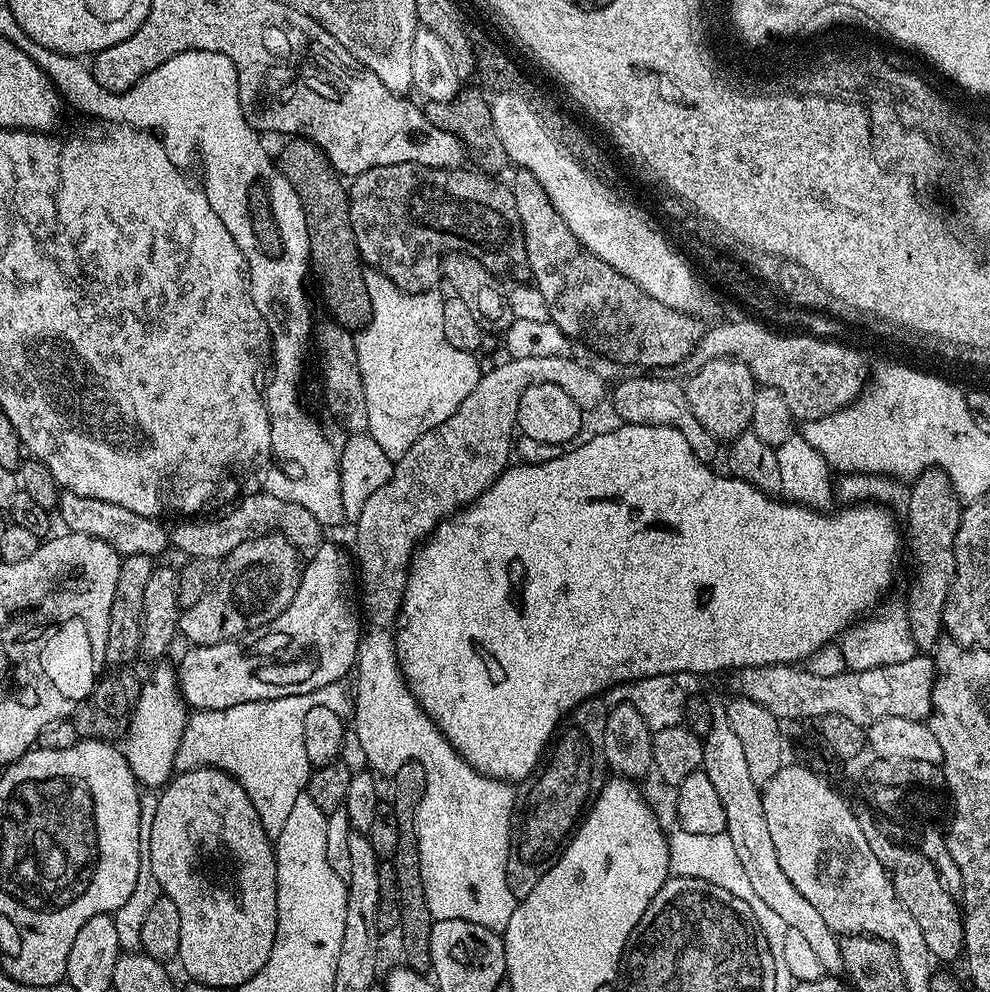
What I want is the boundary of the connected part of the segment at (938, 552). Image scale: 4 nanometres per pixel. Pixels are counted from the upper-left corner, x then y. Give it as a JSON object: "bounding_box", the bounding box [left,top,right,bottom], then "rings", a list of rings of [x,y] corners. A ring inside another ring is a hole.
{"bounding_box":[904,468,963,650],"rings":[[[928,468],[911,483],[911,494],[908,510],[904,513],[906,524],[906,544],[910,546],[910,554],[914,562],[914,582],[908,588],[908,600],[906,607],[908,612],[908,622],[910,634],[917,649],[932,650],[942,638],[944,627],[944,603],[948,601],[948,589],[951,588],[953,576],[956,573],[956,563],[954,562],[953,544],[958,526],[961,522],[963,512],[961,501],[952,489],[948,475],[938,468]]]}

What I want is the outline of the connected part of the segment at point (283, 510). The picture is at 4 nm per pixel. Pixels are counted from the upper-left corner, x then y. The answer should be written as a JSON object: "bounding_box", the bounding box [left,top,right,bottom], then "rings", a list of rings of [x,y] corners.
{"bounding_box":[171,490,322,561],"rings":[[[257,490],[253,496],[246,496],[229,508],[223,516],[195,522],[180,522],[176,529],[171,529],[171,543],[185,552],[185,557],[214,558],[218,561],[223,561],[225,556],[238,550],[242,542],[250,542],[256,536],[267,536],[270,532],[280,533],[301,550],[315,549],[316,545],[321,543],[322,526],[316,521],[314,514],[310,514],[310,510],[286,502],[282,498],[274,498],[274,494],[263,490]]]}

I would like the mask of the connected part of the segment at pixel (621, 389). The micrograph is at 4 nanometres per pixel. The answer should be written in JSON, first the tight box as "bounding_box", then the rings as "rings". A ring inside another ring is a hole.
{"bounding_box":[610,374,718,465],"rings":[[[632,374],[629,380],[624,380],[616,389],[611,389],[610,404],[625,424],[653,424],[666,426],[678,430],[686,442],[690,442],[690,450],[694,450],[696,457],[703,464],[711,465],[716,456],[718,441],[716,437],[694,418],[694,410],[690,410],[690,402],[684,393],[684,384],[681,381],[667,380],[664,374]]]}

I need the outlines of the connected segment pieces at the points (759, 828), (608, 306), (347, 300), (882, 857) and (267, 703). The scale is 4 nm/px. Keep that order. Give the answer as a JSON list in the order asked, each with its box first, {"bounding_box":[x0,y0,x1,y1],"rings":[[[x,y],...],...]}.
[{"bounding_box":[702,698,844,974],"rings":[[[718,698],[712,700],[712,725],[710,734],[702,737],[704,746],[704,763],[702,770],[710,783],[714,785],[714,791],[722,802],[722,810],[726,810],[726,826],[724,831],[728,833],[730,842],[734,842],[734,850],[746,870],[746,878],[759,896],[779,914],[782,922],[786,922],[788,928],[799,930],[814,949],[816,956],[822,961],[825,973],[840,974],[844,972],[844,963],[840,953],[840,940],[837,933],[822,922],[822,914],[798,894],[794,882],[786,878],[786,870],[778,866],[778,854],[774,854],[774,842],[770,839],[770,829],[766,826],[766,814],[762,814],[762,788],[750,778],[750,769],[746,763],[746,753],[742,750],[742,742],[738,734],[734,734],[734,726],[728,721],[728,710],[725,701]]]},{"bounding_box":[510,168,702,370],"rings":[[[516,168],[513,171],[510,187],[514,194],[514,207],[518,209],[518,218],[522,222],[522,234],[526,242],[526,258],[528,259],[528,271],[530,280],[536,283],[536,288],[540,291],[540,296],[544,299],[544,304],[548,307],[547,319],[552,321],[562,334],[573,342],[585,344],[588,348],[593,348],[600,356],[605,356],[608,360],[617,360],[620,364],[633,364],[636,370],[668,370],[674,364],[683,365],[692,351],[696,349],[696,344],[700,341],[702,327],[695,315],[679,312],[670,306],[662,306],[650,294],[646,294],[630,278],[618,274],[614,266],[602,262],[592,252],[582,250],[580,240],[574,238],[570,226],[562,222],[558,210],[546,198],[546,190],[530,174],[530,170]]]},{"bounding_box":[278,138,372,330],"rings":[[[292,138],[278,156],[278,167],[290,186],[298,194],[304,207],[308,227],[308,259],[311,271],[320,279],[320,296],[332,311],[335,323],[349,330],[360,330],[367,325],[372,315],[368,278],[365,265],[350,226],[348,209],[348,188],[341,177],[332,171],[332,164],[326,154],[312,140]]]},{"bounding_box":[855,807,965,962],"rings":[[[857,807],[855,813],[858,826],[862,826],[862,834],[866,834],[866,842],[870,842],[870,850],[874,850],[874,858],[882,862],[892,880],[896,897],[902,902],[902,906],[906,906],[906,910],[910,910],[910,918],[918,922],[918,930],[922,930],[922,939],[925,940],[926,946],[930,946],[930,954],[940,962],[956,960],[959,956],[961,959],[965,955],[962,908],[957,897],[952,896],[942,886],[938,870],[915,847],[903,848],[902,845],[895,844],[880,829],[880,820],[874,815],[871,807]]]},{"bounding_box":[176,683,354,804],"rings":[[[343,683],[327,684],[301,696],[242,702],[242,706],[230,706],[226,710],[193,711],[177,748],[176,772],[189,772],[205,766],[217,768],[240,783],[242,790],[250,794],[250,802],[260,804],[258,788],[276,788],[272,776],[268,778],[268,752],[296,752],[296,756],[306,752],[306,742],[302,742],[302,726],[306,724],[306,714],[318,706],[326,706],[339,716],[351,717],[354,696],[344,687]]]}]

